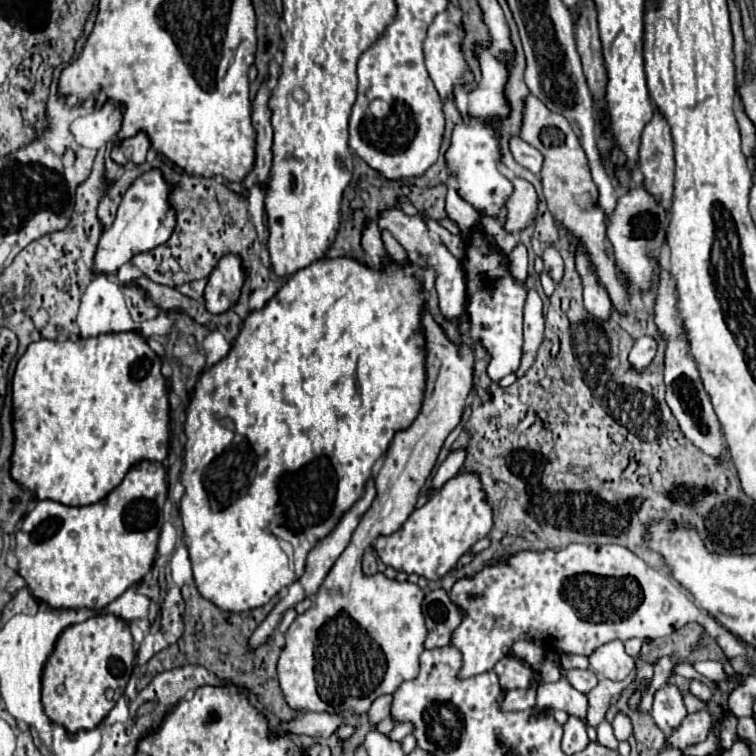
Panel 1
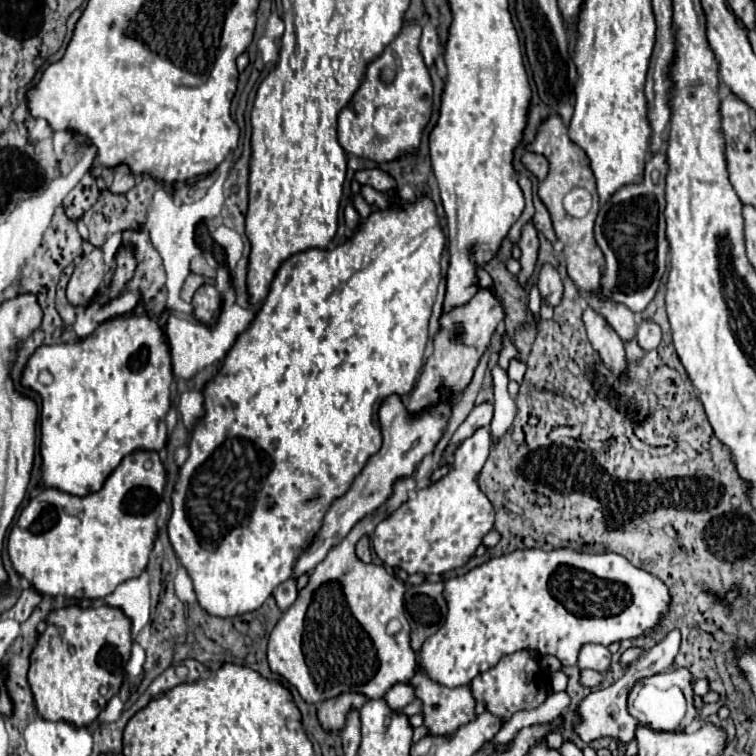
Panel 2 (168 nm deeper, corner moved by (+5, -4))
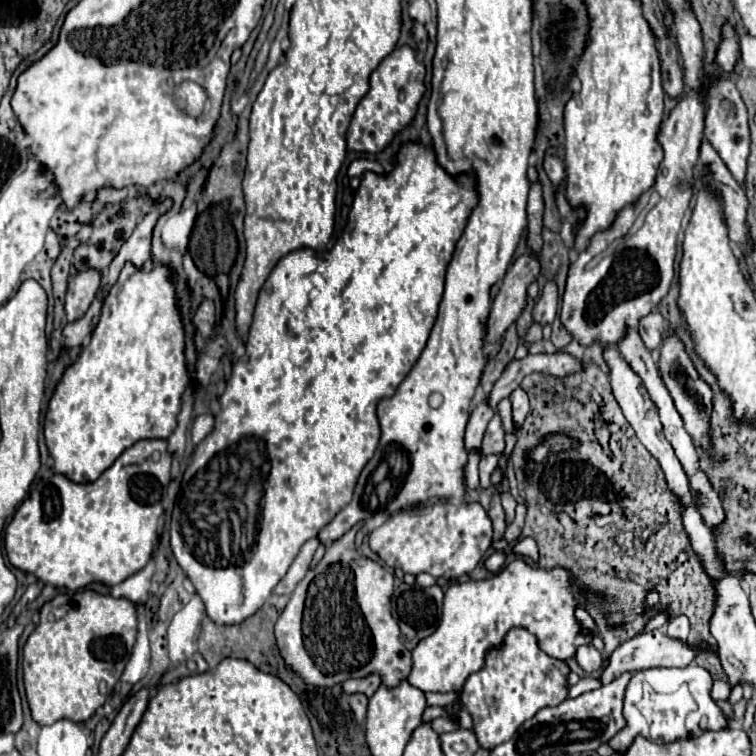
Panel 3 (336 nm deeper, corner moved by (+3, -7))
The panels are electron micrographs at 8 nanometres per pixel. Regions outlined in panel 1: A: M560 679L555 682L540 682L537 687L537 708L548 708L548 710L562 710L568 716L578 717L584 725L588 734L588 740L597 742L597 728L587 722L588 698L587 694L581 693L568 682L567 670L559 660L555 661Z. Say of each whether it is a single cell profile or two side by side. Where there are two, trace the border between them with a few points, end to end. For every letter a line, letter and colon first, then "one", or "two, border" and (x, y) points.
A: one

